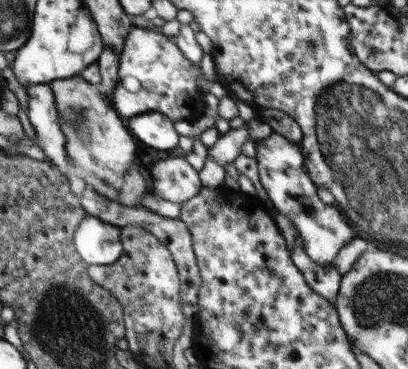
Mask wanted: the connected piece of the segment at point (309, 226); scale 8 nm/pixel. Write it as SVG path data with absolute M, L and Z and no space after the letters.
M272 132L264 140L256 141L259 178L273 203L274 210L290 219L296 229L306 255L318 265L332 265L340 250L356 239L358 233L344 214L335 207L322 203L316 194L316 185L309 177L301 142L294 143L282 134Z

